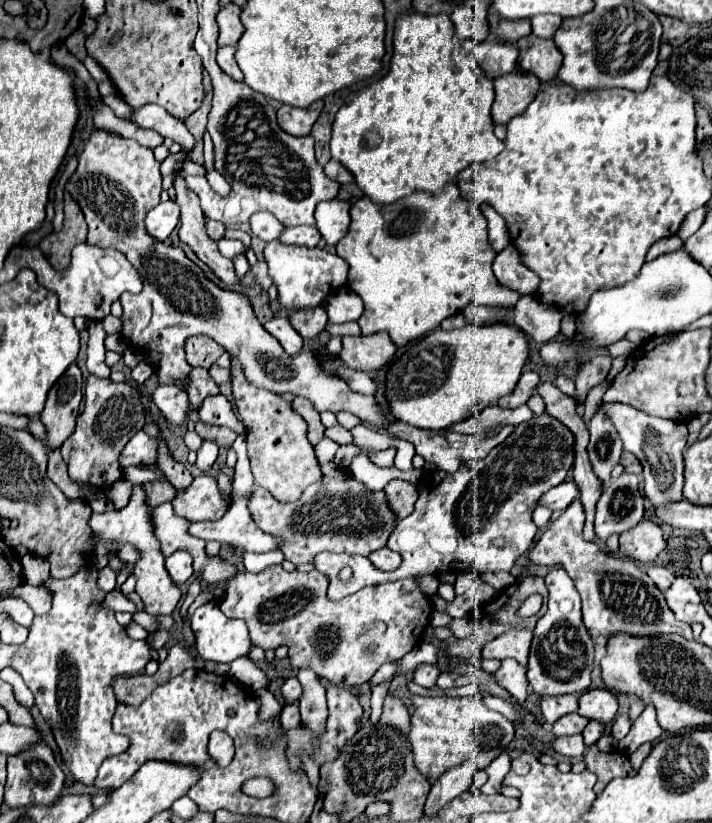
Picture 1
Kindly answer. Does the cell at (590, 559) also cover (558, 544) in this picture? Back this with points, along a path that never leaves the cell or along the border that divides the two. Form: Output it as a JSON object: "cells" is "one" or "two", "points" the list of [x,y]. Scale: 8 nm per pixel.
{"cells":"one","points":[[570,566]]}

